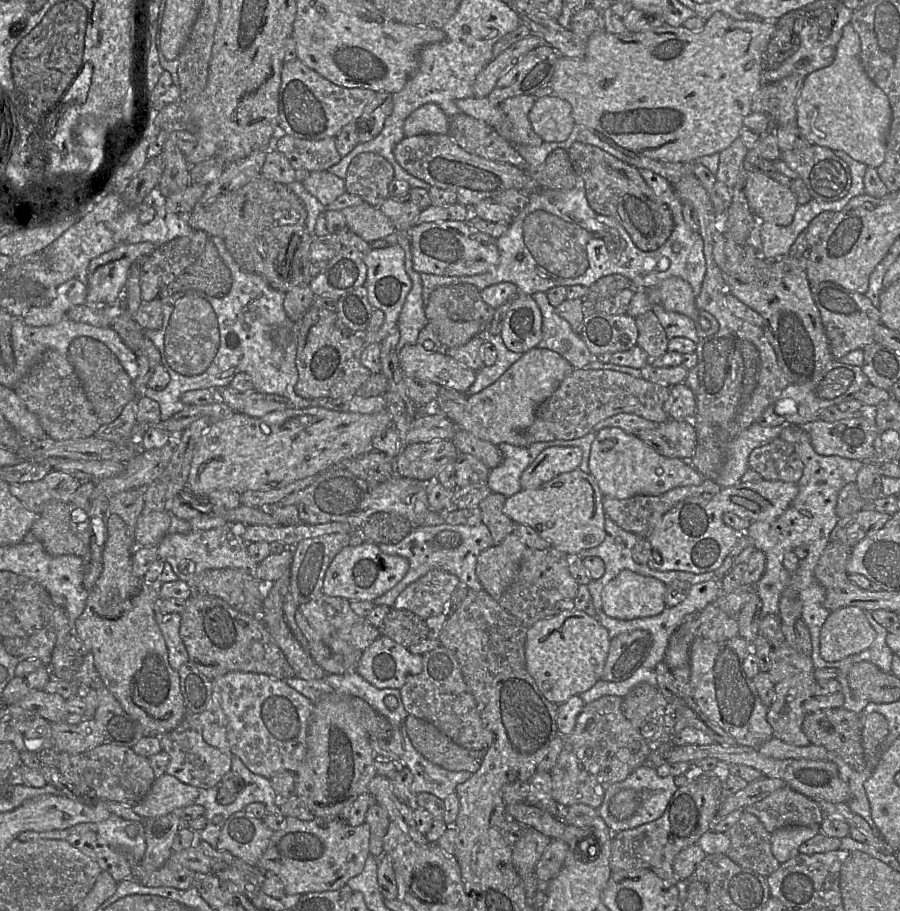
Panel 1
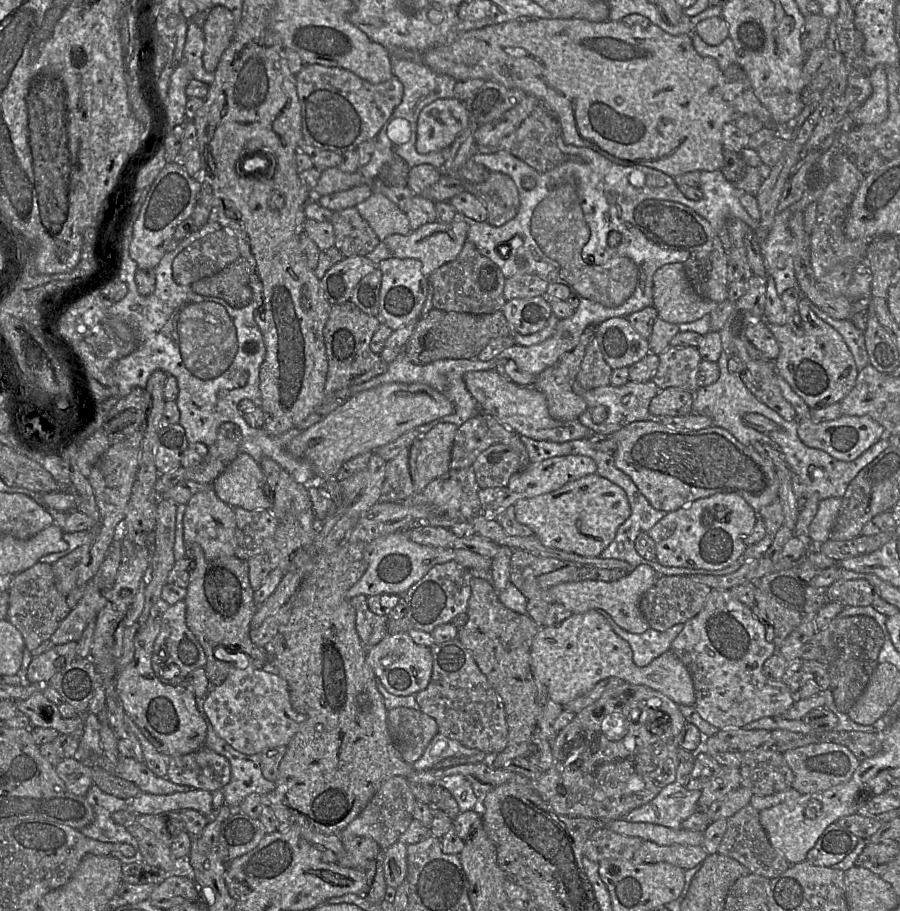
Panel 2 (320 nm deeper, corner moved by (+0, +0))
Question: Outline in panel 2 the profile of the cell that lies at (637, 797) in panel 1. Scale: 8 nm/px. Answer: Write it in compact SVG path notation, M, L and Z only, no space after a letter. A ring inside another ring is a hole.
M673 782L665 786L650 802L634 809L623 819L629 823L650 823L671 829L681 829L681 824L699 810L698 801L701 791L689 791L685 787Z

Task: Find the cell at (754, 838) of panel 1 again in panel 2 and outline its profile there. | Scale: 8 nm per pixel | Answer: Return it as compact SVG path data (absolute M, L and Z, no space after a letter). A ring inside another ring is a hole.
M750 804L727 819L727 828L719 845L718 853L738 861L750 873L768 879L779 876L791 865L785 856L771 845L766 831L760 823L759 811Z

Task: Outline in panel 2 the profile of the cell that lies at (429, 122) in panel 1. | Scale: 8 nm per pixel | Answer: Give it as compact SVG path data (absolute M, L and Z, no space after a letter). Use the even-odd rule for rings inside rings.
M455 98L437 99L419 114L416 151L428 154L449 148L468 126L469 115L463 102Z

